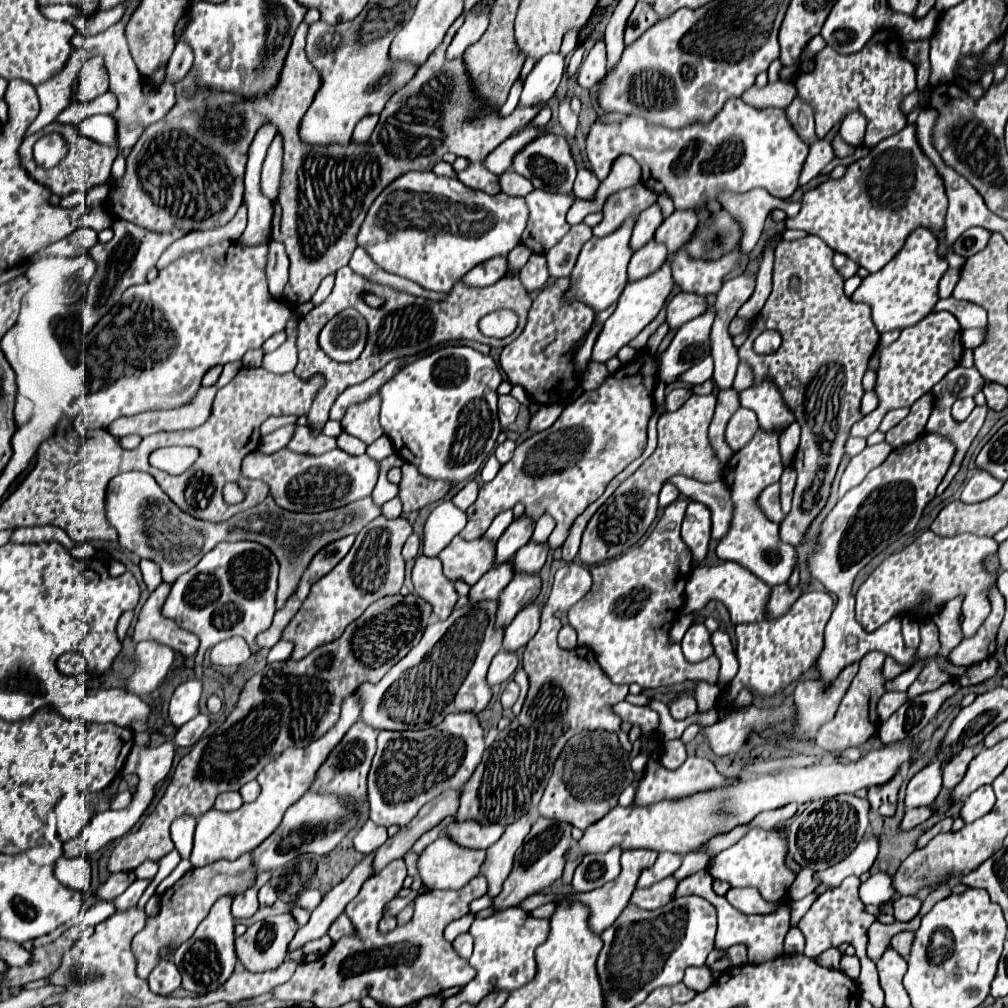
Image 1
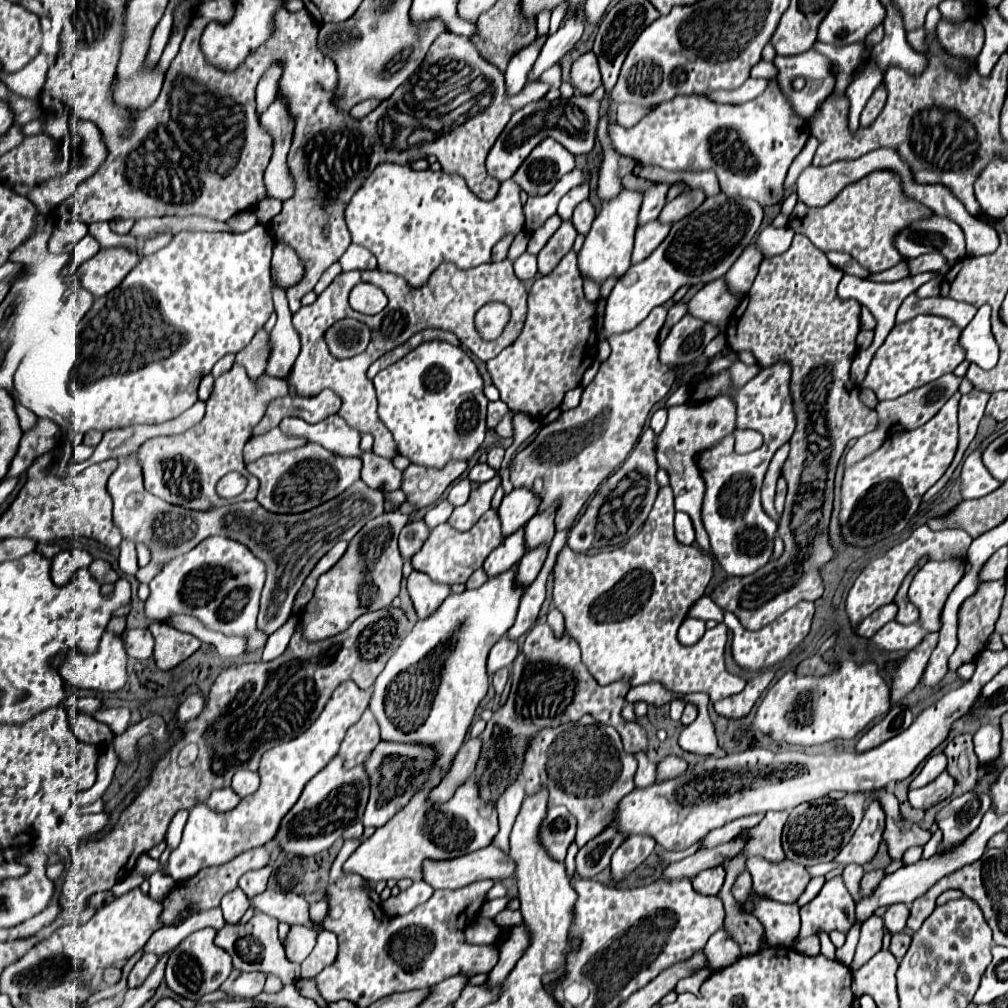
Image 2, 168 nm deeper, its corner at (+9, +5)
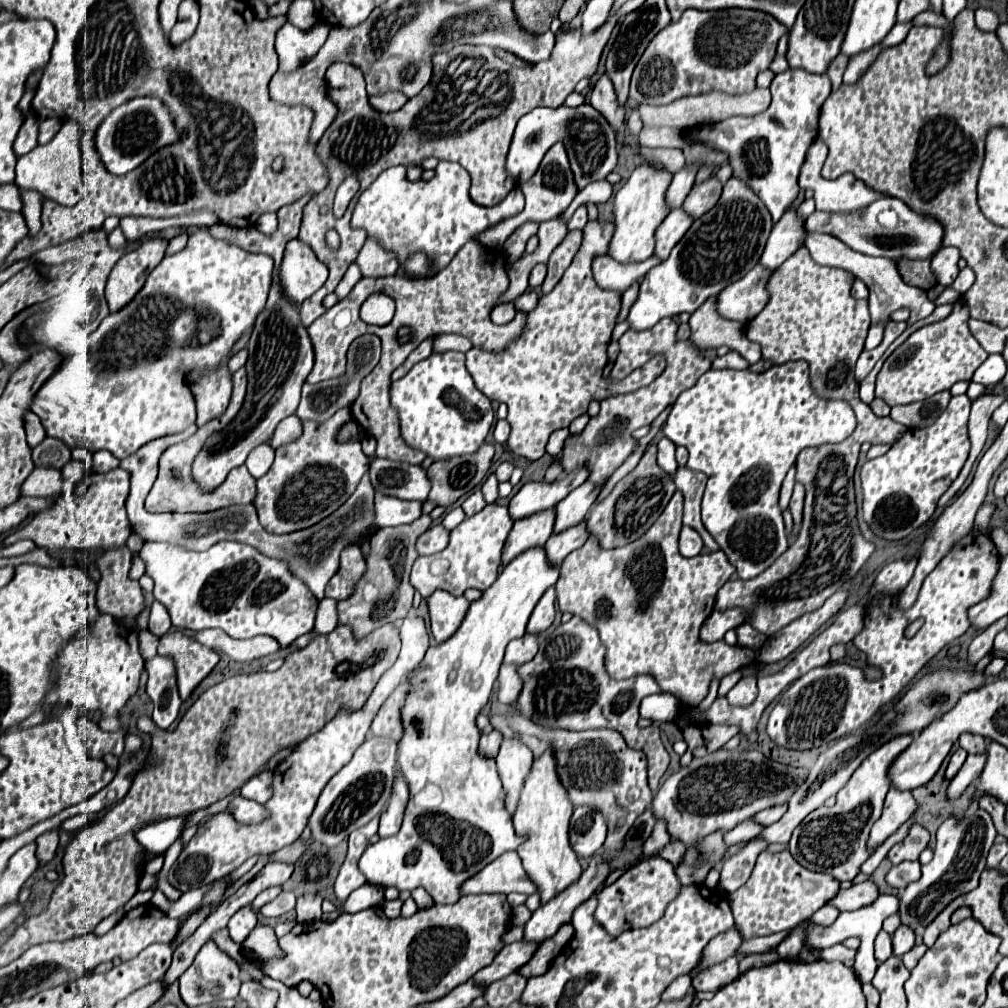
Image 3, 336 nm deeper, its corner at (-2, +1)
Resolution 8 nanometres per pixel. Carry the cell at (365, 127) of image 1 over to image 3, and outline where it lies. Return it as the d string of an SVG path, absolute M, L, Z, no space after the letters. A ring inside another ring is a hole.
M388 91L388 93L384 93L384 95L370 97L368 101L370 101L370 105L372 105L376 111L380 111L380 113L392 113L392 111L398 111L408 99L406 99L402 93L398 93L398 91Z

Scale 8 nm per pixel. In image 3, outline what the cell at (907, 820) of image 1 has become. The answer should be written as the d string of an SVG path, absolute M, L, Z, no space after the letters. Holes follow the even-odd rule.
M982 753L982 755L968 755L968 759L964 761L964 765L962 765L962 769L956 773L956 777L950 781L950 785L948 785L948 799L952 797L960 797L960 793L964 793L964 789L974 781L974 779L978 779L980 777L980 771L984 769L984 763L986 763L986 755Z

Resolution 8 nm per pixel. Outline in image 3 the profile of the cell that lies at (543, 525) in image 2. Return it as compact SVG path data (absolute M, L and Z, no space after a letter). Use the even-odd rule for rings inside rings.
M582 483L576 487L560 505L556 505L556 521L554 521L554 535L578 525L586 513L590 511L594 499L598 497L600 487L592 487L592 483Z

